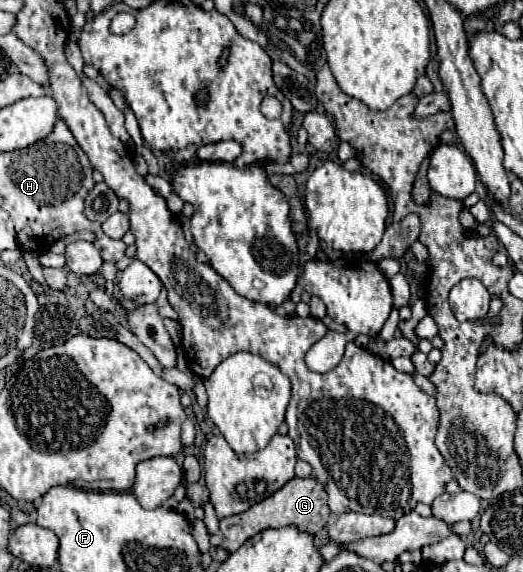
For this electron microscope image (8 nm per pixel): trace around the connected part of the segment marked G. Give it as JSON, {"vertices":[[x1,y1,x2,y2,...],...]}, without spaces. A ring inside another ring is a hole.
{"vertices":[[292,478,282,490,272,494,270,498,254,504,250,510,242,514,234,514,228,518,220,520,220,534,222,534,222,548,228,550,230,554,236,552,248,538,260,534,262,530,268,528,286,528,286,526,296,526,300,532,306,534,316,534,320,532,330,518,330,510,326,504,326,490,318,484,316,478]]}

